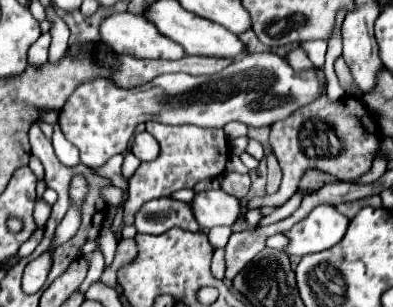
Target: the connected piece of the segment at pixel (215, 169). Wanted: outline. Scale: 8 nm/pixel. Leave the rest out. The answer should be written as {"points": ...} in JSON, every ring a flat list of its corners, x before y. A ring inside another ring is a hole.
{"points":[[149,121,145,125,147,131,157,139,161,153,155,161,141,163,139,169,129,177,129,199,125,203,125,217,123,217,125,225,133,225,133,215,143,203,151,199,167,197,179,189,193,189,193,185,201,179,219,177,225,171,225,163,231,155,229,141,223,129,199,129,193,125,171,127,155,121]]}

